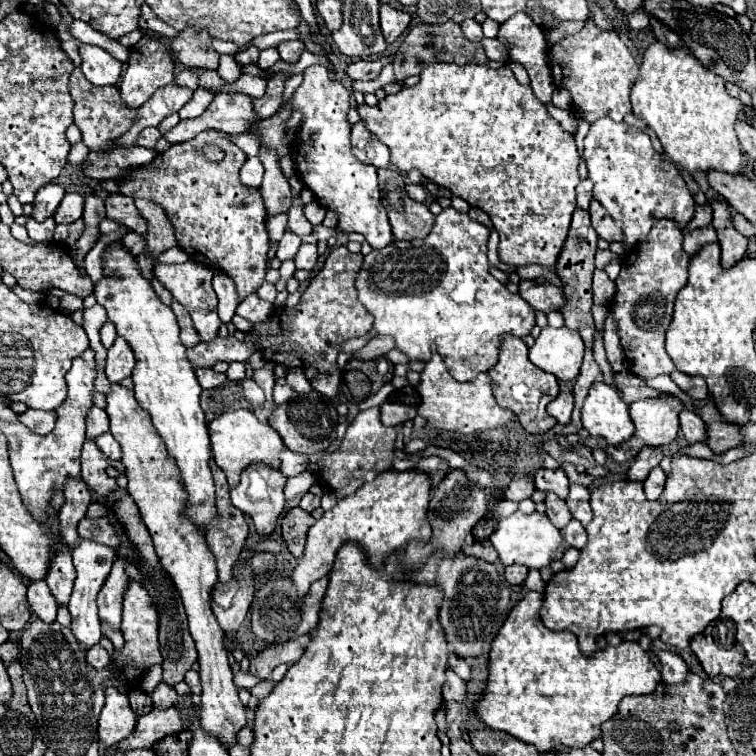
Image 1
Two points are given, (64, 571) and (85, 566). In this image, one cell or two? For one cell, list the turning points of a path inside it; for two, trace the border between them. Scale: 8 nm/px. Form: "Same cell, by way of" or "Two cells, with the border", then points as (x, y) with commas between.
Two cells, with the border (67, 607), (70, 597), (72, 596), (74, 583), (77, 577), (77, 573), (73, 564), (73, 555), (71, 552), (72, 549)

